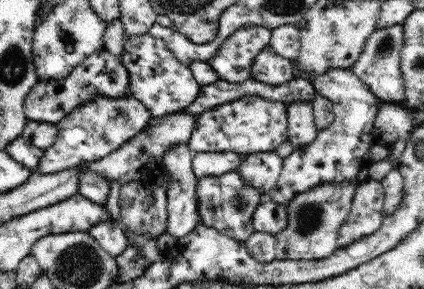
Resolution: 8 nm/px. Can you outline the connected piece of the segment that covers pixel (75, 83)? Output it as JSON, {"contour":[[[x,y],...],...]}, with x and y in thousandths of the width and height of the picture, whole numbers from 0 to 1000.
{"contour":[[[245,166],[203,194],[170,249],[149,273],[97,273],[57,339],[54,384],[61,415],[134,429],[175,374],[215,353],[229,329],[264,339],[307,332],[302,322],[302,246],[271,187]]]}

